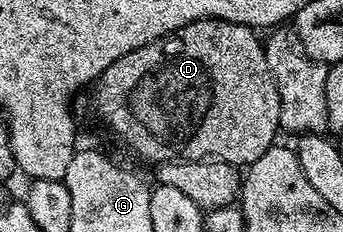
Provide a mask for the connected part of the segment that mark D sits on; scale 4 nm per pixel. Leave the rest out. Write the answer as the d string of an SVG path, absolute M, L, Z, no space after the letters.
M196 20L174 32L159 37L147 46L139 46L139 50L131 50L131 54L123 54L103 74L98 76L92 85L93 104L97 107L97 116L138 156L141 160L150 160L153 166L171 164L182 160L222 160L228 164L248 166L255 162L267 149L274 147L273 140L279 133L279 90L275 78L271 74L271 66L267 66L265 46L262 37L245 24L236 24L226 20Z

